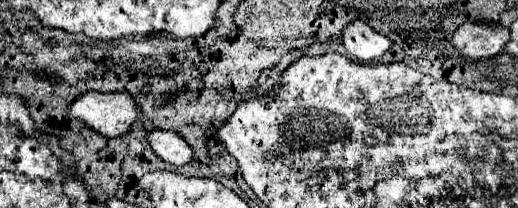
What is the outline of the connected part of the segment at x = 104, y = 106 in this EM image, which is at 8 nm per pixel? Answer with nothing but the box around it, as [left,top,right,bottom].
[69,92,141,138]

